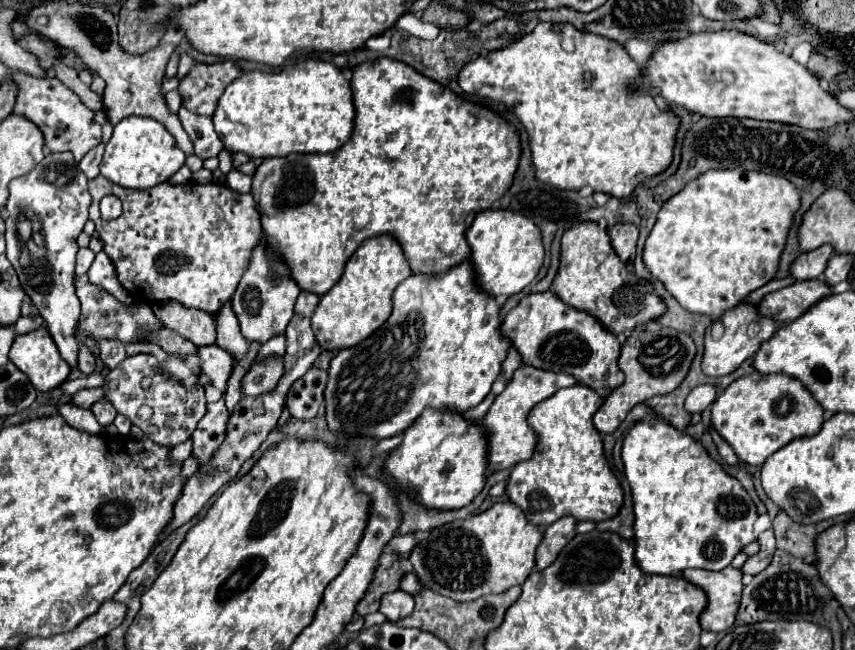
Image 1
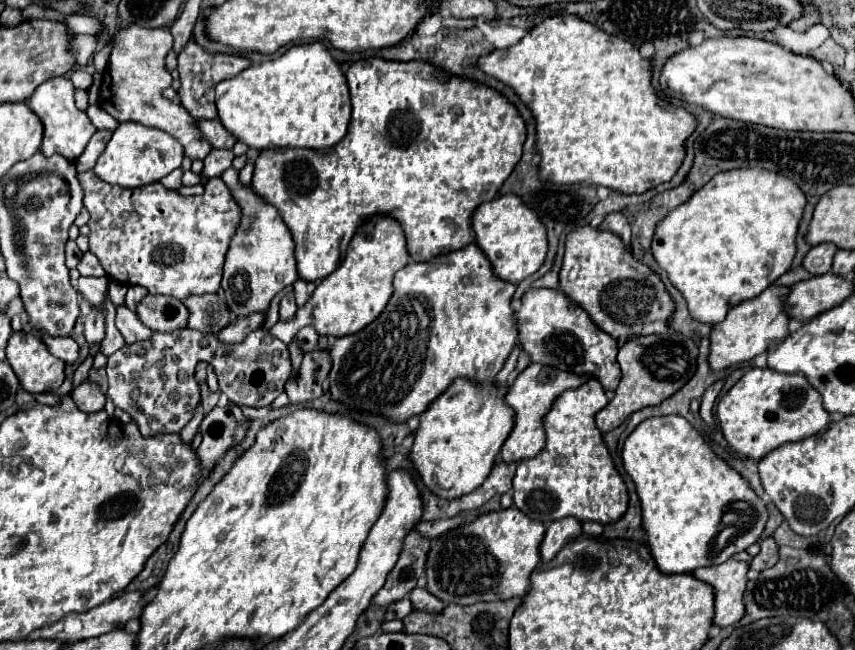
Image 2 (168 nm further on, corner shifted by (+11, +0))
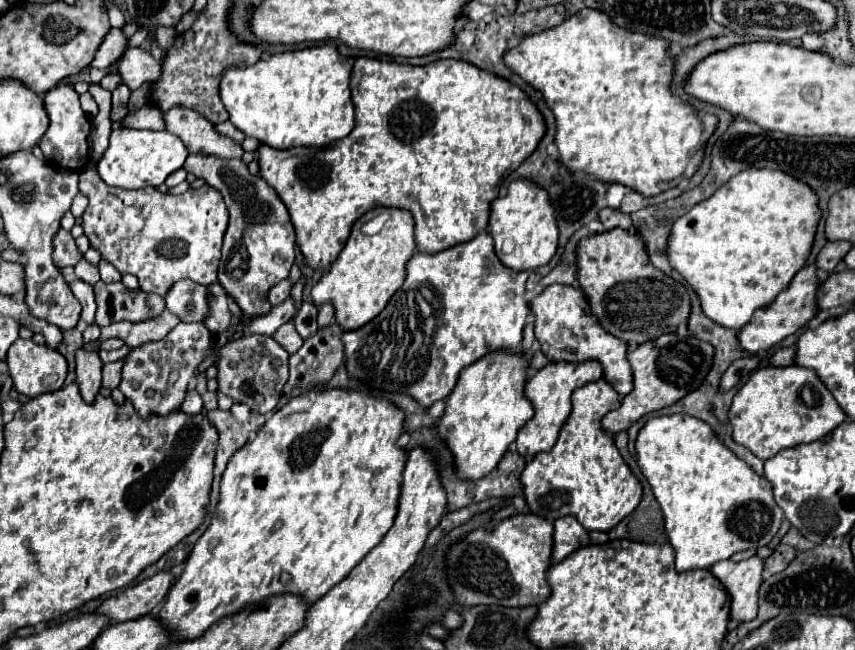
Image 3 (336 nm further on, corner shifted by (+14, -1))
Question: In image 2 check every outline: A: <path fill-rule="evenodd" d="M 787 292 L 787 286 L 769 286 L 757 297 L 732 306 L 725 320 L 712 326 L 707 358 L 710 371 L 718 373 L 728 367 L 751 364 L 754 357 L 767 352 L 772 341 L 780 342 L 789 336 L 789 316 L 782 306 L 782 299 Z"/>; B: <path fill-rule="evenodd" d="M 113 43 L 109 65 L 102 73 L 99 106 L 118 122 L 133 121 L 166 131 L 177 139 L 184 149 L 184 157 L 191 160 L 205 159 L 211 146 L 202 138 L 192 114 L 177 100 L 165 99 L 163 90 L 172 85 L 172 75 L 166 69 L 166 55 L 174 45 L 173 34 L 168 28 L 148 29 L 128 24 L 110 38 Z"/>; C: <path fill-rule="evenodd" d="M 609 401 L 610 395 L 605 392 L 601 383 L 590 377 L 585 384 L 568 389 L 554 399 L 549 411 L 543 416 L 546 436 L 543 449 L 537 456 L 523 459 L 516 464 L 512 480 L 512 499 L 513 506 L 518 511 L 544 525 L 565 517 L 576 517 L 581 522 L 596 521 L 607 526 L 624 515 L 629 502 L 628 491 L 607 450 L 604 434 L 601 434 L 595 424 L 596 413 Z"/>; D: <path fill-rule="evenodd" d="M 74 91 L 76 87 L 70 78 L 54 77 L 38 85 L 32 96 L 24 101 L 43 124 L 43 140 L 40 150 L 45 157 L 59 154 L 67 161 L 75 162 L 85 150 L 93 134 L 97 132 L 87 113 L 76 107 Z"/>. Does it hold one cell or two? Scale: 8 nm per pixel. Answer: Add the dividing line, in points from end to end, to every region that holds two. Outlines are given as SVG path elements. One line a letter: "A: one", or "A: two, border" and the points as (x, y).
A: one
B: one
C: one
D: one

